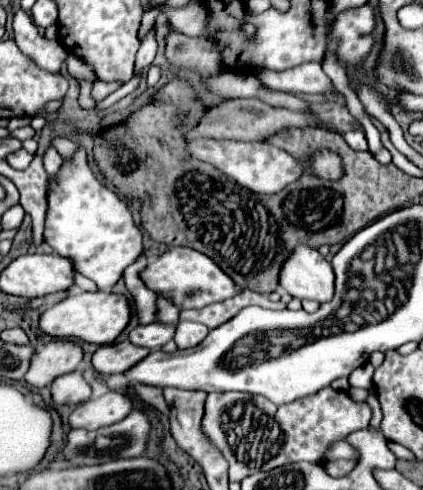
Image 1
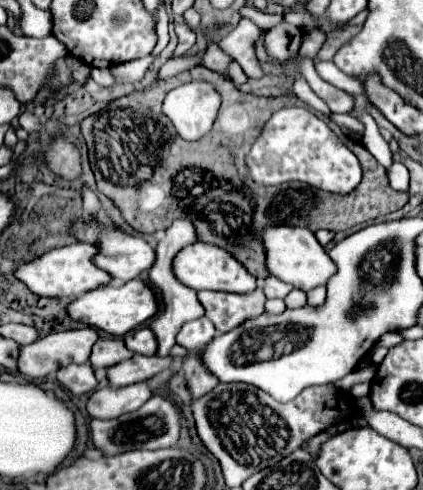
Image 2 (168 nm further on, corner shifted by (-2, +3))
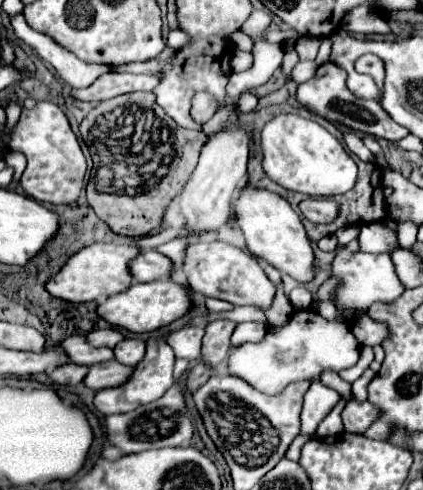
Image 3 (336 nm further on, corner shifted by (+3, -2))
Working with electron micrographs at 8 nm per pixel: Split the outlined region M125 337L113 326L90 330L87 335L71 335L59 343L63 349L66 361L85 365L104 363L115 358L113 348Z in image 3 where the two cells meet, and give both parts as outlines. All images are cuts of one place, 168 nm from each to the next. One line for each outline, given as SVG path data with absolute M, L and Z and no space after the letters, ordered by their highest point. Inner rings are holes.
M113 326L90 330L86 337L93 347L108 347L110 349L113 349L117 343L125 339L124 335Z
M71 335L63 339L58 346L63 349L66 361L85 365L88 368L115 358L113 349L93 347L87 341L86 335Z

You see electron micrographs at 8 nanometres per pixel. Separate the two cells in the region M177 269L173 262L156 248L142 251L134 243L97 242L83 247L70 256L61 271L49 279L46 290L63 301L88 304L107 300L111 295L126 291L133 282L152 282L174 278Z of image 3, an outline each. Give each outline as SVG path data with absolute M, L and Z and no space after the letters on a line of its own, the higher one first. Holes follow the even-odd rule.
M97 242L83 247L70 256L55 277L49 279L46 290L54 297L74 304L99 303L107 300L111 295L126 291L133 284L130 262L138 257L139 253L143 251L134 243Z
M156 248L139 253L138 257L130 262L133 282L144 283L174 278L175 274L172 272L176 273L176 271L173 262Z

